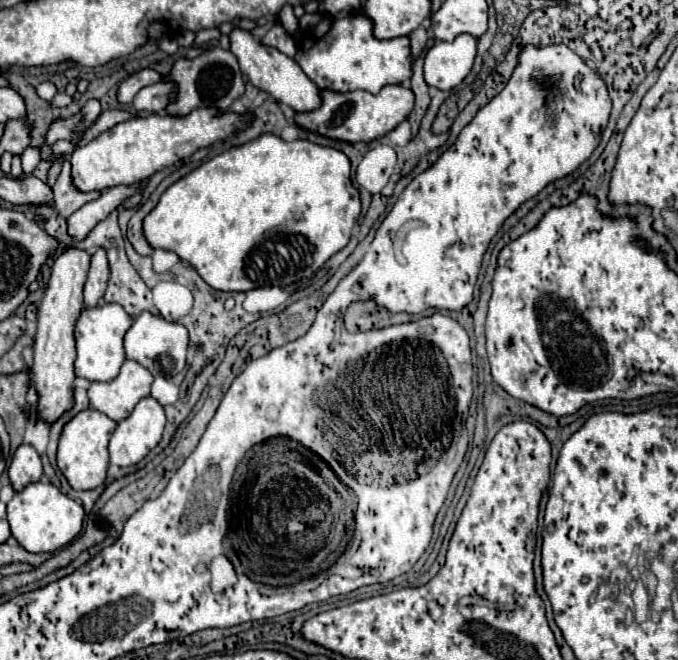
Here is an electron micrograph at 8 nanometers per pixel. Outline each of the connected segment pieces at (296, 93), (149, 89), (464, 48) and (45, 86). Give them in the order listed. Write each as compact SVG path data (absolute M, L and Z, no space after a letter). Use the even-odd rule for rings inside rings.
M235 26L231 30L229 40L231 40L231 52L239 60L241 72L259 90L269 92L275 100L287 104L295 112L307 112L307 110L315 110L319 106L319 88L305 76L305 72L297 66L297 62L293 58L285 58L285 54L281 54L279 50L269 50L269 46L261 46L261 42L257 42L251 32L241 30L239 26Z
M157 82L153 86L145 86L139 90L139 94L133 100L135 110L149 110L149 112L161 112L171 100L173 100L173 84Z
M461 34L453 42L435 42L425 54L425 82L443 91L461 84L475 60L475 42L469 34Z
M44 81L36 87L36 92L39 97L46 98L46 100L52 100L58 93L58 89L50 81Z

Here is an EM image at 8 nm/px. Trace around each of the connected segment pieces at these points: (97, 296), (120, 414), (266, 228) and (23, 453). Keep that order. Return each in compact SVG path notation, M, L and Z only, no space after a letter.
M97 248L91 256L91 266L85 282L85 306L97 306L105 294L109 280L109 264L103 248Z
M125 360L121 372L111 382L93 382L87 390L91 408L119 422L131 414L135 404L149 396L153 376L147 368L133 360Z
M261 134L259 138L255 138L251 142L245 142L241 146L221 152L219 156L203 162L201 166L191 170L187 176L183 176L181 180L171 184L161 194L157 206L145 216L143 234L153 248L163 248L163 250L175 252L179 256L179 260L191 264L197 270L197 274L215 290L247 292L247 290L263 288L263 286L287 286L287 284L299 282L303 278L309 278L313 272L317 272L321 268L323 262L327 262L335 252L339 252L349 242L351 228L357 222L359 212L361 212L361 202L359 202L359 192L353 188L353 182L351 182L351 164L349 164L349 158L341 150L319 146L309 140L285 142L273 134Z
M21 444L9 464L9 480L11 486L15 490L21 490L23 486L41 480L43 476L43 466L41 466L41 458L35 452L33 446L29 444Z

